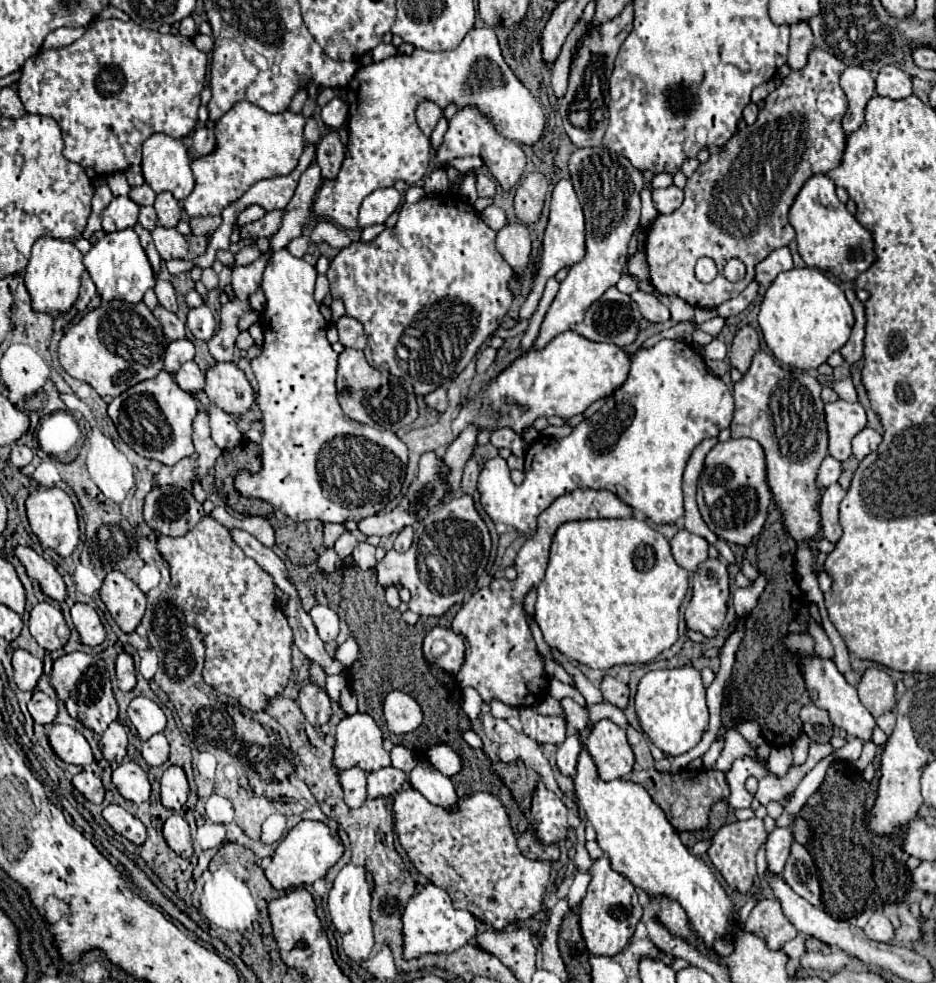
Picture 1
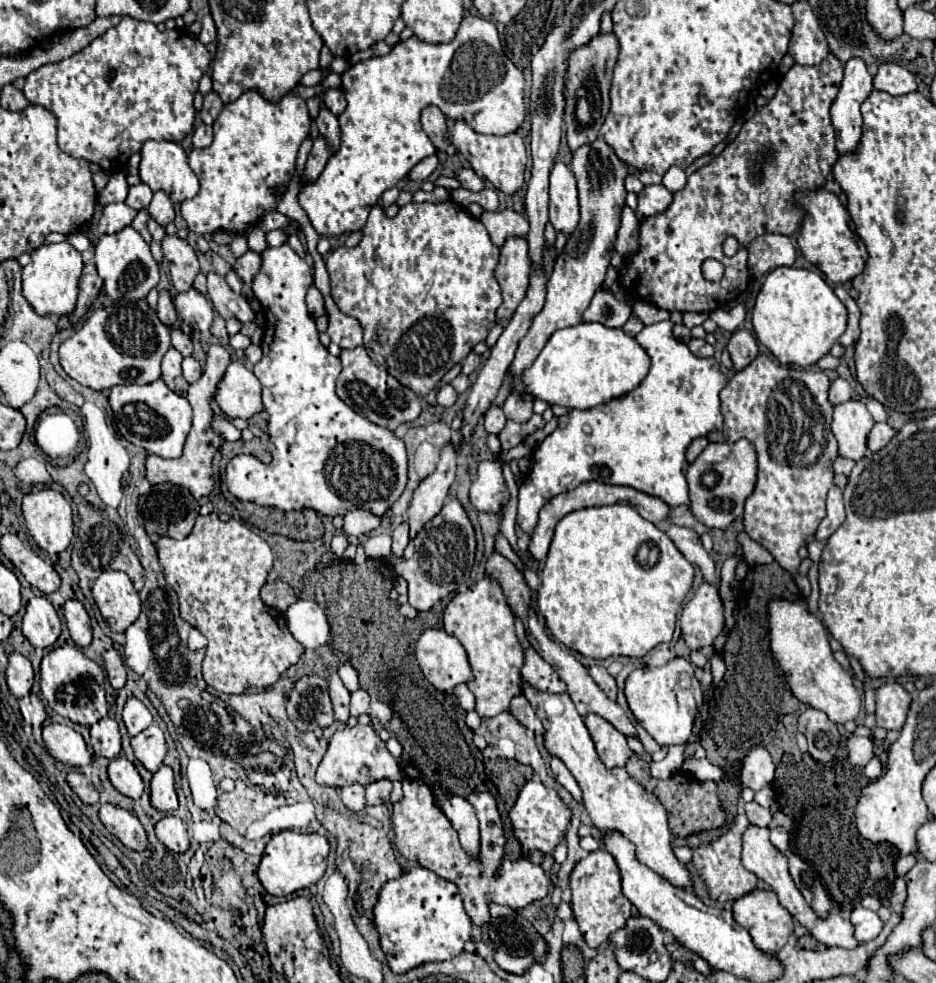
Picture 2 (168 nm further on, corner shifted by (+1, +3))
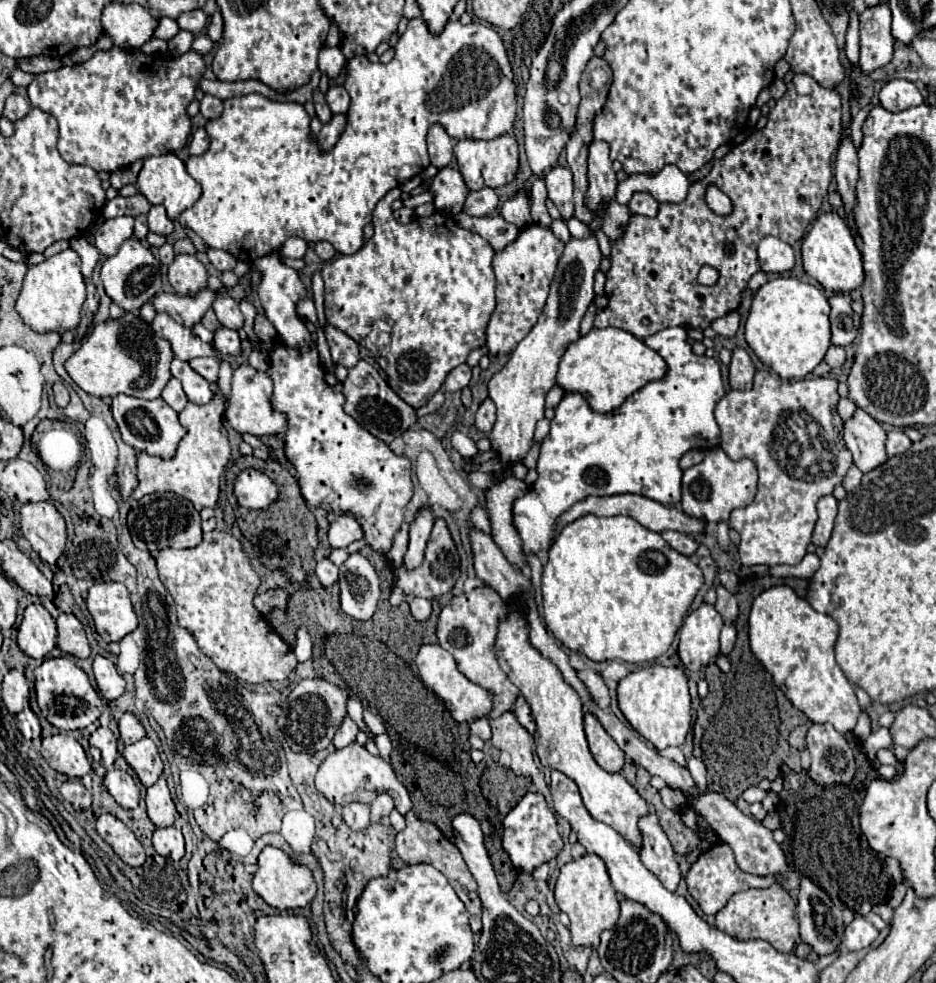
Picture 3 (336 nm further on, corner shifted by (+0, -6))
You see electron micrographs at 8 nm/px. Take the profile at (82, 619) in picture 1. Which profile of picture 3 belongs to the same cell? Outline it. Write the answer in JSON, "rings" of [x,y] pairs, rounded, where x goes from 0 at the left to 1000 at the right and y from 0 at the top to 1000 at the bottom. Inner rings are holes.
{"rings":[[[71,624],[62,626],[60,638],[62,638],[62,660],[64,662],[75,664],[85,670],[96,668],[96,656],[92,652],[90,638],[79,626],[71,626]]]}

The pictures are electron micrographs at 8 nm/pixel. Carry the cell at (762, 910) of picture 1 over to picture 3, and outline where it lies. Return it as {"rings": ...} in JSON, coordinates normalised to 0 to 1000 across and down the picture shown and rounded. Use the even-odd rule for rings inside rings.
{"rings":[[[827,898],[818,904],[799,904],[784,908],[780,917],[765,929],[765,945],[791,957],[816,955],[825,959],[833,969],[844,969],[853,955],[853,937],[848,933],[848,927],[850,919],[844,908],[833,898]]]}

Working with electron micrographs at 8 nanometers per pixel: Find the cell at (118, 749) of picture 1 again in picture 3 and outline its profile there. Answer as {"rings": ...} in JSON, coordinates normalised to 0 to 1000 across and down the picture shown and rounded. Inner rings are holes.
{"rings":[[[107,740],[96,748],[96,768],[111,780],[120,780],[122,772],[126,770],[126,764],[124,764],[124,750],[120,748],[118,742]]]}

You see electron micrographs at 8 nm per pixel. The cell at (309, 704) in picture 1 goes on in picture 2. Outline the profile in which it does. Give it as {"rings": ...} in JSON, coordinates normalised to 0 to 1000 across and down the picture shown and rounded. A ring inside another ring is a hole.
{"rings":[[[324,688],[315,694],[307,726],[319,743],[337,743],[356,737],[356,720],[349,704],[349,692],[343,688]]]}

